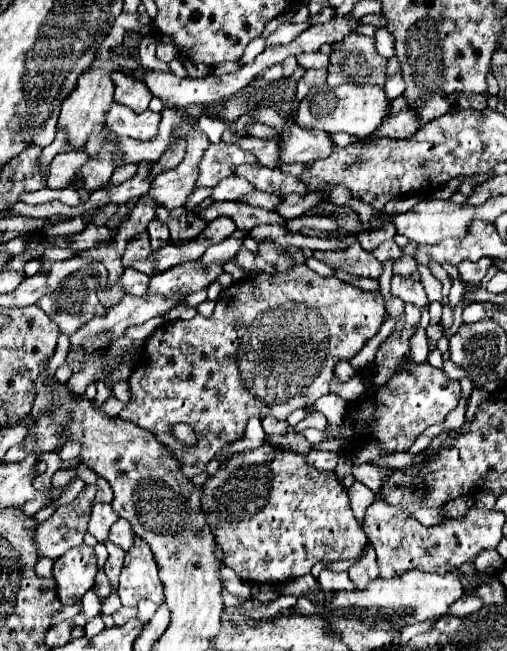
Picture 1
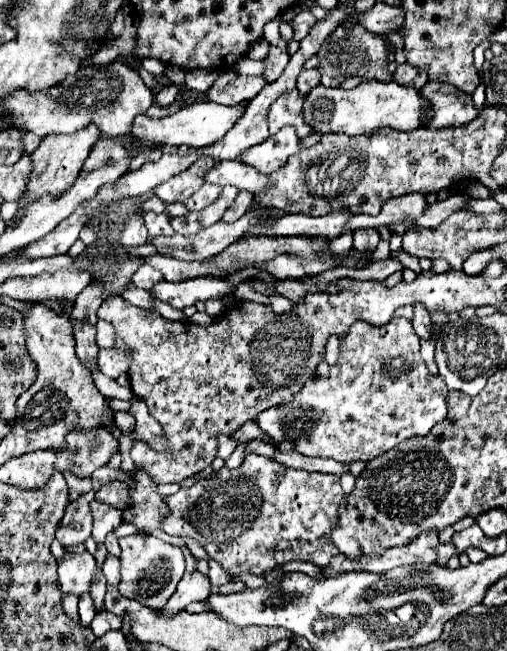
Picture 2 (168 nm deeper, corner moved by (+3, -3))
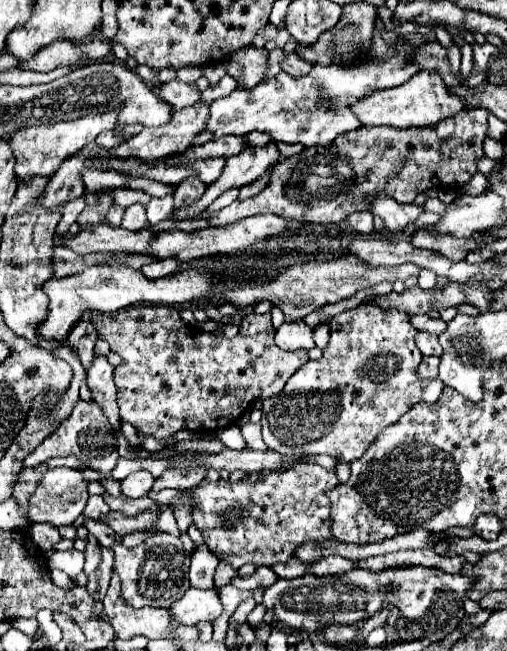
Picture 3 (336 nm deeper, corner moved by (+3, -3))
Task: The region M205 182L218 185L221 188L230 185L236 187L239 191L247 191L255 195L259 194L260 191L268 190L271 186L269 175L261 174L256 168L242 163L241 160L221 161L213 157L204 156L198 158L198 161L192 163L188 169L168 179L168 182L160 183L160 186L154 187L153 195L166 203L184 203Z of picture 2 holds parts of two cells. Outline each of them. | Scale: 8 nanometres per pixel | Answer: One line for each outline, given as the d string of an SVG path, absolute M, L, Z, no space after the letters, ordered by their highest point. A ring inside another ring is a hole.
M204 156L198 158L188 169L180 172L168 182L160 183L154 187L153 195L166 203L184 203L194 192L197 192L205 184L207 171L220 164L219 159Z
M241 160L220 161L220 164L207 171L205 182L218 185L236 187L239 191L259 194L271 186L269 175L261 174L256 168L242 163Z

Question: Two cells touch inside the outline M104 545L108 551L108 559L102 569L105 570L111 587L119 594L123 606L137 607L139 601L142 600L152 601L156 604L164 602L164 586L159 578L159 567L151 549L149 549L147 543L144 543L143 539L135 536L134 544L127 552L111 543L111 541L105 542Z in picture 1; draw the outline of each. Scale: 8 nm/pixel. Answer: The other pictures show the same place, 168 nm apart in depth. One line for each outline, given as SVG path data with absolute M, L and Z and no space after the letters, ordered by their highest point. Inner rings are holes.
M134 537L134 544L126 552L124 563L121 568L119 588L116 590L121 598L123 606L137 607L139 601L148 600L152 603L161 604L164 602L164 586L159 578L159 567L152 555L151 549L147 543L144 543L140 537Z
M111 541L105 542L104 545L108 551L108 559L102 569L105 570L104 572L107 574L106 576L109 579L111 587L113 587L115 590L118 590L121 568L124 563L126 552L123 551L123 549L120 549L120 547L117 547L117 545L114 543L111 543Z

